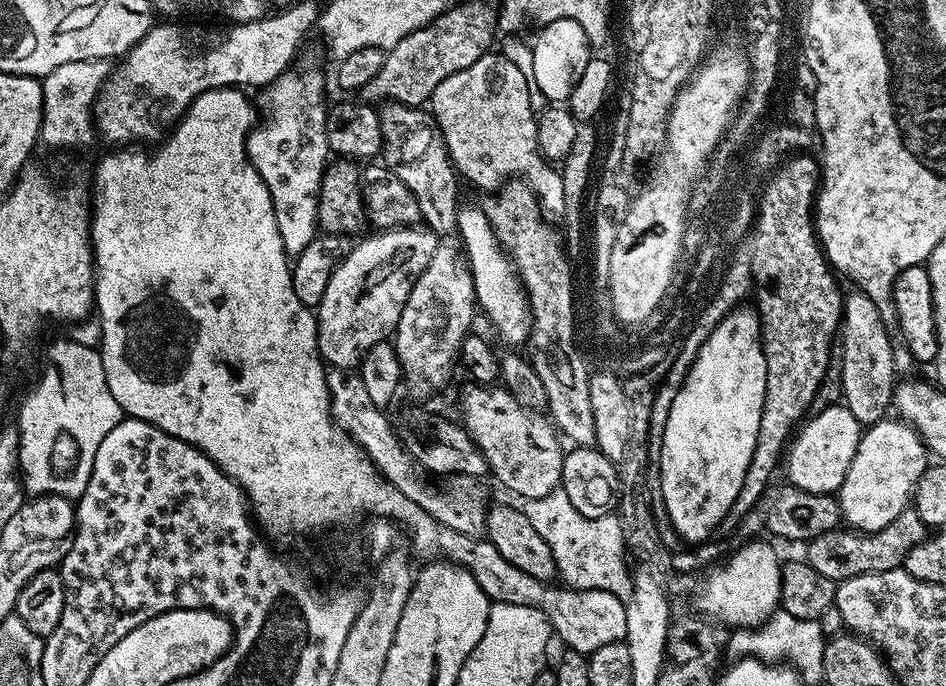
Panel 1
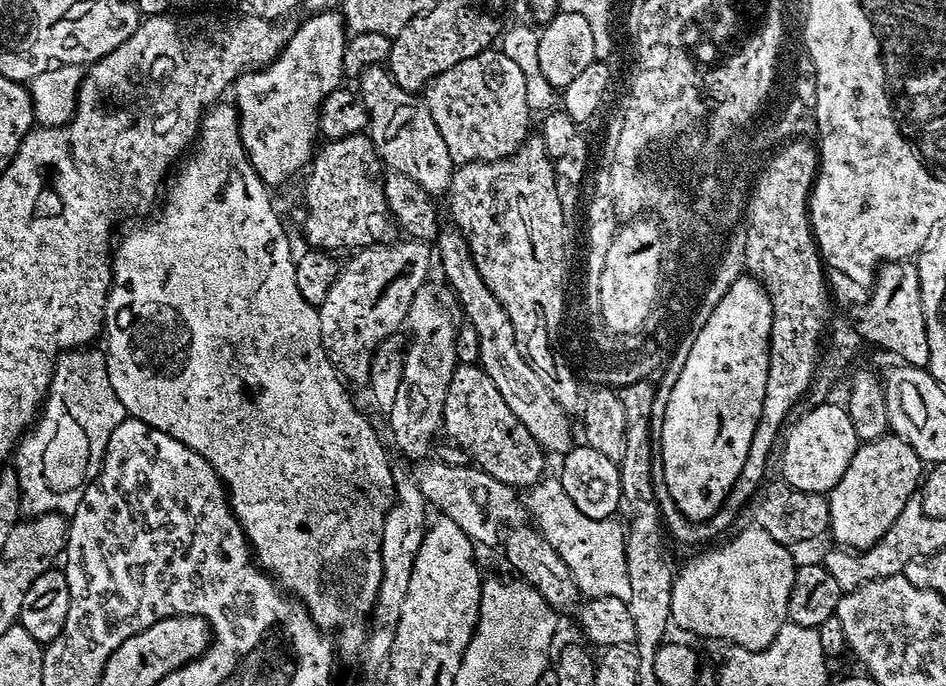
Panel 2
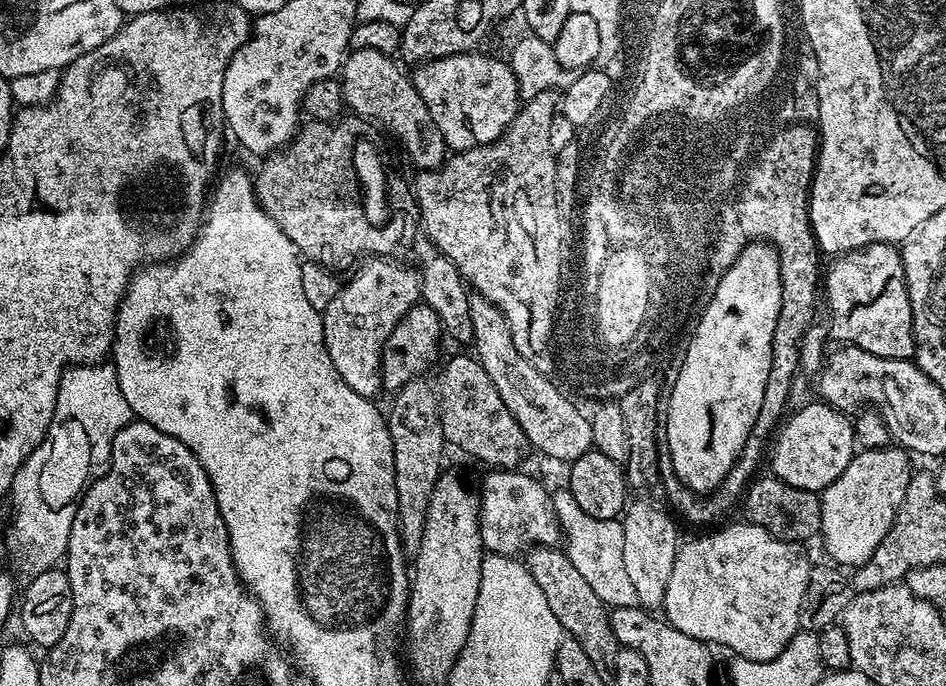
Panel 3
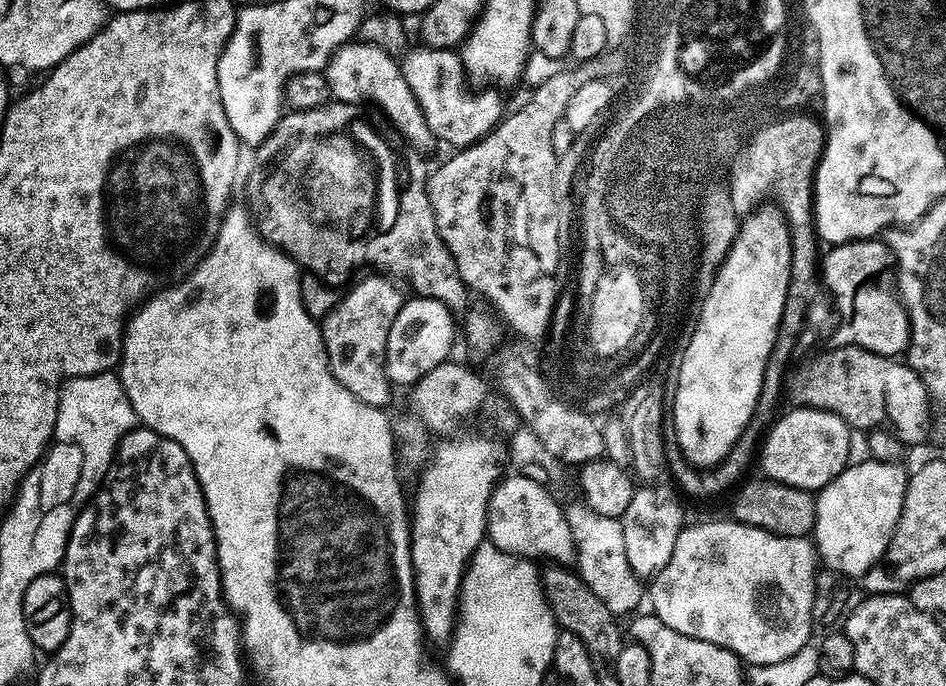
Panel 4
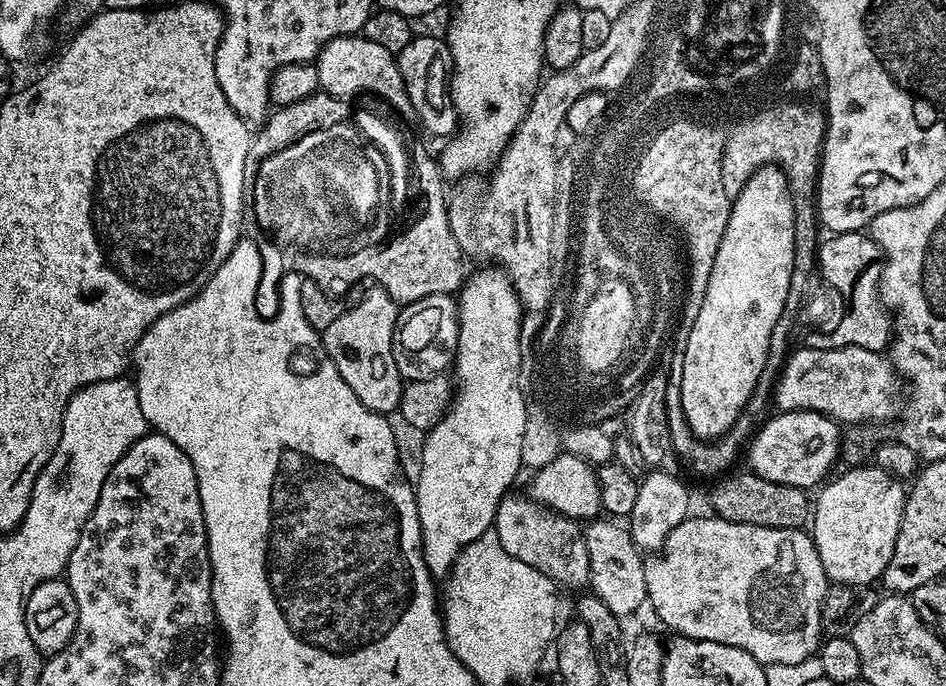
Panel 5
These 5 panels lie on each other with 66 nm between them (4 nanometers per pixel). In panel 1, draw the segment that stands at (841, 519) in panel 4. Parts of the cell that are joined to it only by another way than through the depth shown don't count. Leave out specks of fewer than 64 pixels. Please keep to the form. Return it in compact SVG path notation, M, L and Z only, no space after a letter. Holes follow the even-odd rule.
M885 418L867 425L838 493L843 523L860 534L890 526L913 503L916 483L929 463L930 453L911 424Z

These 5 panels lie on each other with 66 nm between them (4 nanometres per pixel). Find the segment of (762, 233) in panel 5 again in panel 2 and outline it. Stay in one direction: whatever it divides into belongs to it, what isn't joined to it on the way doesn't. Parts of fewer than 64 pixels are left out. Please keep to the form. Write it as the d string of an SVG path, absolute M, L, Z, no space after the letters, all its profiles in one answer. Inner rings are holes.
M743 274L730 286L726 294L722 295L721 301L714 307L710 318L702 326L696 337L688 344L690 354L687 355L686 366L670 393L670 402L667 403L665 418L662 425L661 460L665 468L665 484L669 488L670 496L681 514L691 522L703 522L711 518L722 506L727 498L729 490L735 486L738 474L742 474L742 466L746 466L746 454L750 454L750 442L754 438L754 430L758 426L758 418L762 414L762 398L766 394L766 382L768 381L768 339L772 333L772 307L768 291L764 285L751 274Z

